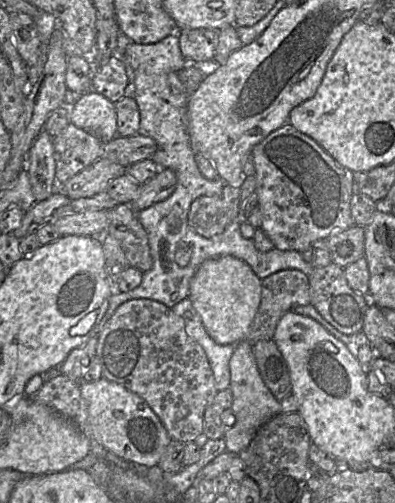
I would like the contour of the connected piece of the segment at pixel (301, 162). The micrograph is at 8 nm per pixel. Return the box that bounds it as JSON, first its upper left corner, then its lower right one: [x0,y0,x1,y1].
[250,123,355,253]

